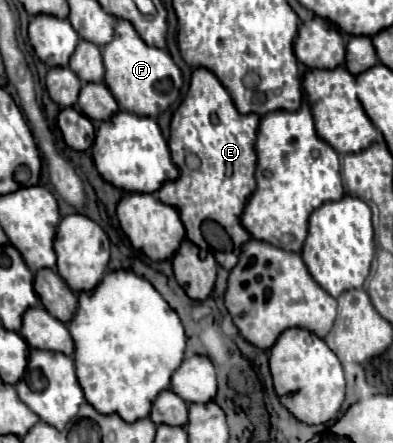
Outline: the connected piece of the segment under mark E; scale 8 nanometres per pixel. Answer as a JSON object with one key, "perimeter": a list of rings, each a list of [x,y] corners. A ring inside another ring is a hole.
{"perimeter":[[[196,68],[190,80],[188,94],[180,108],[174,112],[170,122],[170,152],[174,164],[178,164],[178,178],[166,182],[158,190],[158,198],[164,204],[176,206],[184,228],[186,238],[200,248],[208,250],[208,244],[202,236],[202,222],[214,220],[226,228],[226,232],[234,240],[234,250],[230,254],[226,252],[214,252],[216,262],[232,270],[238,264],[238,258],[242,254],[242,246],[250,240],[248,230],[242,226],[240,218],[244,212],[244,206],[252,192],[256,190],[256,132],[260,126],[260,116],[250,114],[244,116],[236,110],[228,90],[220,84],[220,80],[206,68]],[[188,156],[198,156],[200,166],[190,168],[186,164]]]}

